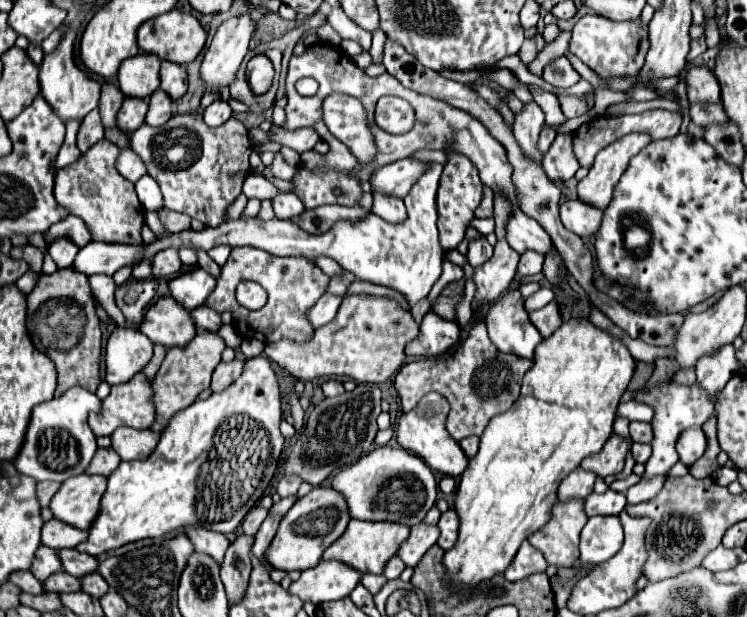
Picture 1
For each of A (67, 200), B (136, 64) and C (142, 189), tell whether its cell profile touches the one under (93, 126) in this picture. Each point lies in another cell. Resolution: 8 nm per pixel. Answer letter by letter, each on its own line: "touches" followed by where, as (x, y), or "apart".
A: touches (92, 145)
B: apart
C: apart

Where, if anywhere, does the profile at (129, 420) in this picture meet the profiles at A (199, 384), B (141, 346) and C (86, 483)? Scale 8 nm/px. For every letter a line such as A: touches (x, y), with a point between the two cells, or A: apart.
A: touches (152, 404)
B: touches (125, 381)
C: apart

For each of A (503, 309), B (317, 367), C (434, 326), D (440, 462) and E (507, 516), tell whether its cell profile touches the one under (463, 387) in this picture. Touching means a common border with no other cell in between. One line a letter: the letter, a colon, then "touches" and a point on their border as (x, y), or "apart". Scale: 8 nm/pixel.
A: touches (498, 348)
B: touches (399, 369)
C: touches (434, 357)
D: touches (447, 415)
E: touches (514, 400)

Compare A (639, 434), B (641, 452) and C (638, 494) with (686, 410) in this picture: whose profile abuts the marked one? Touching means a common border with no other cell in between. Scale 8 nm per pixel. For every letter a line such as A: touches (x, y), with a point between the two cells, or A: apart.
A: touches (652, 432)
B: touches (650, 454)
C: touches (654, 476)

